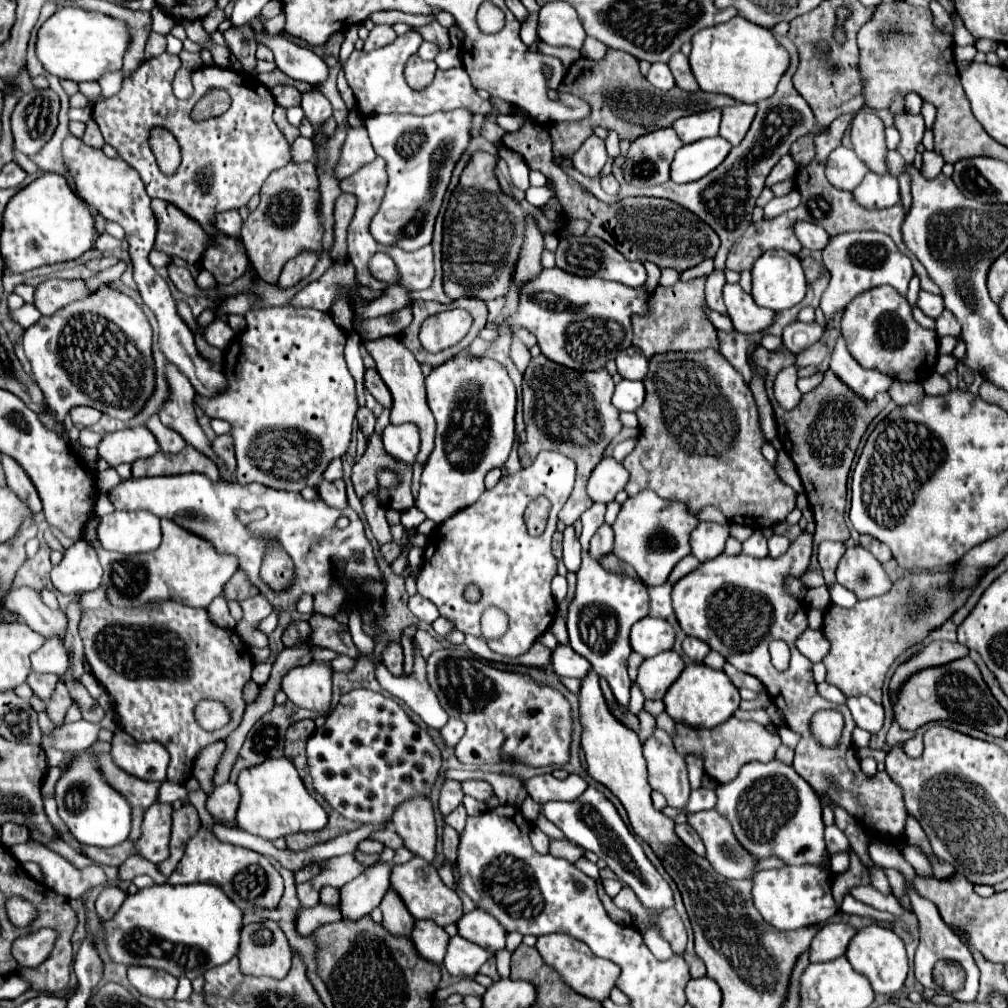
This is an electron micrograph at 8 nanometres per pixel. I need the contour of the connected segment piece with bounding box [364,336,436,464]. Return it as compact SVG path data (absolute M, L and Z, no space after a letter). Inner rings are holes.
M384 336L378 340L366 340L364 342L366 350L370 352L370 356L376 362L376 370L382 376L382 380L386 382L386 386L392 392L394 398L394 406L392 406L392 416L390 422L392 424L404 424L404 422L414 422L420 426L420 436L422 436L422 446L420 446L420 454L418 460L424 464L428 454L434 448L434 430L436 430L436 422L434 416L426 404L426 390L424 390L424 374L420 370L420 364L414 360L414 354L410 350L406 350L406 346L398 340L398 336Z

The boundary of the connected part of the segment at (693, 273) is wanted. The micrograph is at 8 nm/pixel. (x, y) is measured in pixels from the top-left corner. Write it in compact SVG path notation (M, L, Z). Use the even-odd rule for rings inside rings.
M704 259L695 267L692 267L682 272L680 281L688 281L700 276L708 276L708 274L710 274L713 271L713 262L714 259Z

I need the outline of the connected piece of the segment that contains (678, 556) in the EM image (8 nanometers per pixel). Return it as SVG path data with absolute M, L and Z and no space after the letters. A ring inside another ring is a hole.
M644 490L638 496L628 498L620 512L616 522L612 524L614 530L614 554L630 564L636 574L644 580L648 586L658 586L668 580L668 574L672 568L690 554L690 532L700 524L696 516L692 516L684 504L668 502L658 498L654 492ZM654 538L658 538L658 546L652 546Z

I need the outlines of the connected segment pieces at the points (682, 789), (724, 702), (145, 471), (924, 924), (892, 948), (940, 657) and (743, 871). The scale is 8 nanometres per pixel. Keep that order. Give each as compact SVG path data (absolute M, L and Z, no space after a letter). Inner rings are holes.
M656 728L654 736L644 744L644 758L648 762L648 782L658 788L668 806L684 808L690 796L690 784L684 758L674 750L672 738Z
M690 664L678 676L678 680L670 686L664 696L664 706L668 716L674 722L682 722L692 728L714 728L726 722L740 704L738 688L730 682L730 678L722 670L712 670L704 664Z
M186 446L178 454L164 454L158 452L150 458L136 460L132 464L132 476L144 478L144 476L170 476L170 474L186 474L186 472L200 472L206 474L212 480L220 478L218 464L208 458L206 454L198 452L194 446Z
M914 888L908 890L910 894L910 906L912 906L912 912L916 914L918 918L918 924L920 924L920 944L918 944L918 950L916 950L916 958L914 958L914 970L916 970L916 980L920 984L924 984L924 988L932 988L936 992L944 992L932 978L932 970L936 966L936 962L940 960L948 960L948 962L958 962L964 972L966 972L966 982L960 990L952 992L952 996L960 1002L974 1002L976 994L978 994L978 980L980 980L980 970L968 950L968 946L944 924L944 920L940 918L938 914L938 908L934 908L934 904L922 896L918 896L918 892L914 892Z
M866 926L858 930L848 944L846 958L852 964L852 968L856 968L856 972L864 974L870 980L870 986L876 994L892 994L900 990L908 974L908 958L904 950L904 942L892 930L880 926Z
M932 642L928 644L920 654L916 654L912 660L908 660L906 664L898 666L898 670L894 672L892 680L890 680L890 698L894 700L898 688L902 688L902 684L914 674L914 672L920 672L920 670L926 670L926 668L934 668L934 666L942 666L942 664L948 664L952 660L958 660L958 658L964 658L968 654L968 648L958 644L958 642Z
M704 810L704 812L686 812L688 824L698 832L706 846L706 860L716 868L718 874L726 878L752 878L756 860L738 844L738 840L732 834L728 820L722 820L722 816L716 810Z

